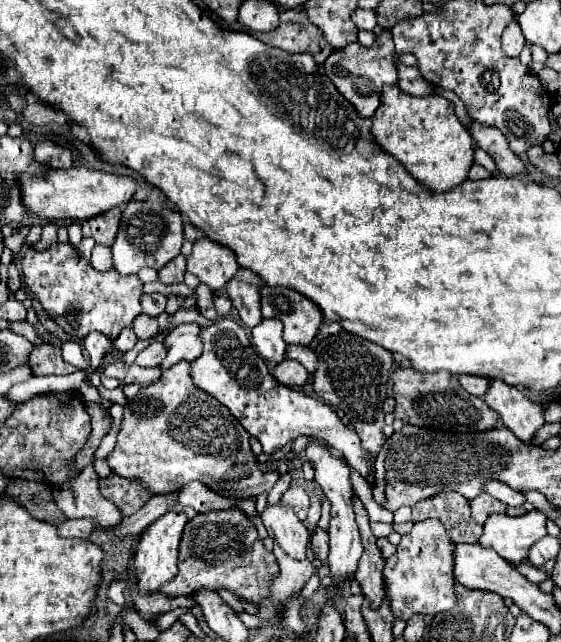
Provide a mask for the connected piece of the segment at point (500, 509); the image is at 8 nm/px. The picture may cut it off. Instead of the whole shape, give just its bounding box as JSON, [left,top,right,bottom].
[472,493,506,523]

